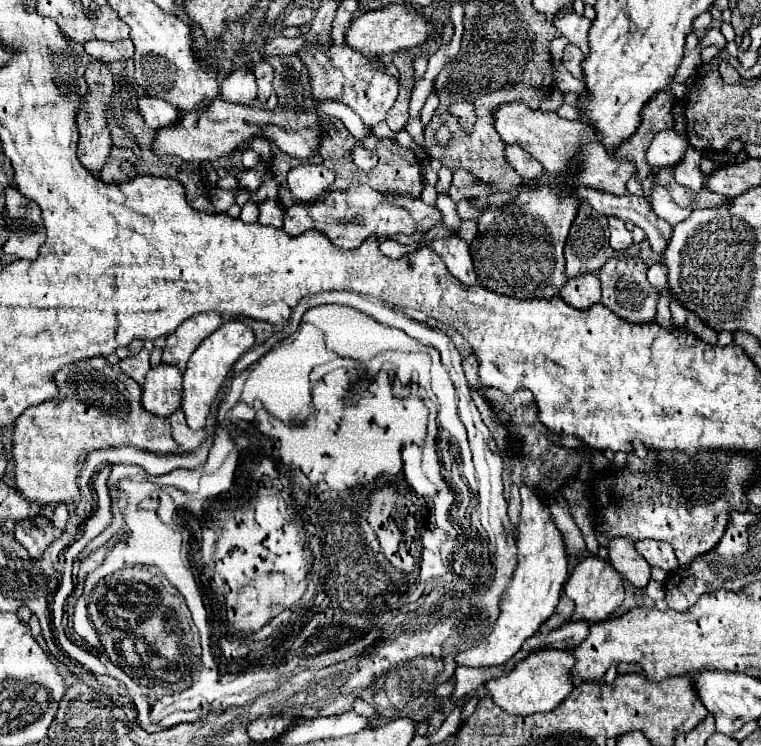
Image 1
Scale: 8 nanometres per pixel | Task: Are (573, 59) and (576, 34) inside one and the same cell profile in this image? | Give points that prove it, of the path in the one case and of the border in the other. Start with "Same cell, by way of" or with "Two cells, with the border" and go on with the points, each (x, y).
Two cells, with the border (569, 44), (575, 45), (577, 48), (580, 48), (581, 52), (585, 56)

